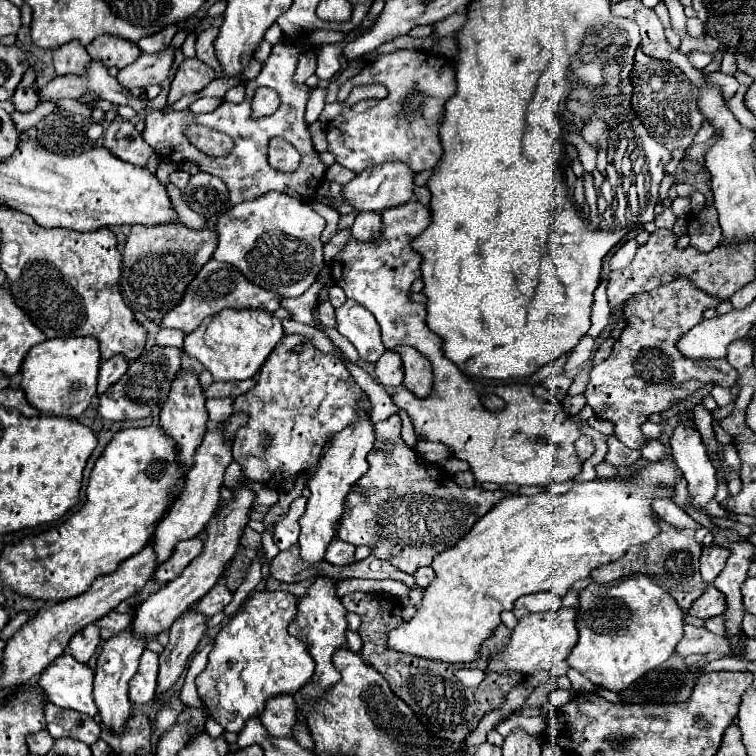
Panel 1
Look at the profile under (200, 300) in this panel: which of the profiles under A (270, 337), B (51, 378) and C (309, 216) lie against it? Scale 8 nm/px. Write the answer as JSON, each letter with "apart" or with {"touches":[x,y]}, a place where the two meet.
{"A":{"touches":[229,308]},"B":"apart","C":{"touches":[247,278]}}

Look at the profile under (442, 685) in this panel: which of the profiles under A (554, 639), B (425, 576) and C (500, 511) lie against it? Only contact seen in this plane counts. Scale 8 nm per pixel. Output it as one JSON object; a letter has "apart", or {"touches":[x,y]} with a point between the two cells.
{"A":{"touches":[495,651]},"B":"apart","C":{"touches":[432,658]}}

